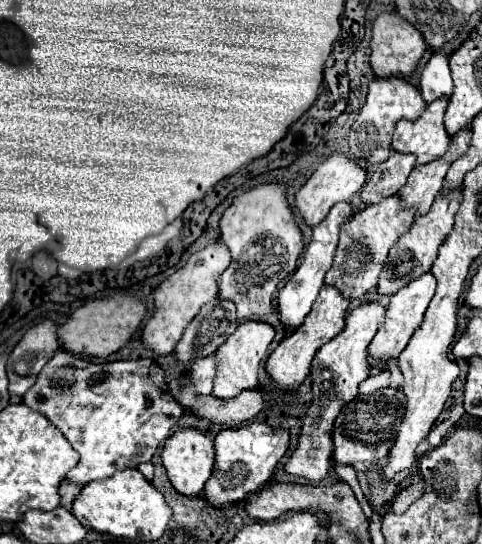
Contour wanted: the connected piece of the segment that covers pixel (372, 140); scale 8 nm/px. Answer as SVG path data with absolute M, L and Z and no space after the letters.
M389 77L389 79L375 79L375 81L371 81L365 105L363 105L359 117L353 121L351 131L347 135L349 157L353 157L353 159L361 157L369 165L385 161L389 157L389 153L391 153L391 135L393 135L395 123L399 119L415 121L425 111L425 107L427 105L425 105L419 89L413 87L411 83L407 83L401 77Z

